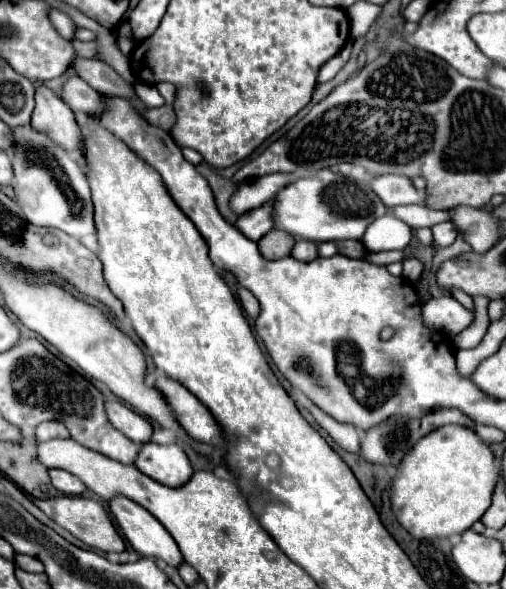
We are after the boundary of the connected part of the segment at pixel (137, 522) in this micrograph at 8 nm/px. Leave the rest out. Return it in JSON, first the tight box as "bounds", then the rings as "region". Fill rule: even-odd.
{"bounds":[107,495,183,567],"region":[[[115,495],[107,503],[119,531],[137,553],[141,553],[143,557],[163,559],[173,567],[183,561],[175,539],[147,509],[139,507],[135,501],[123,495]]]}

